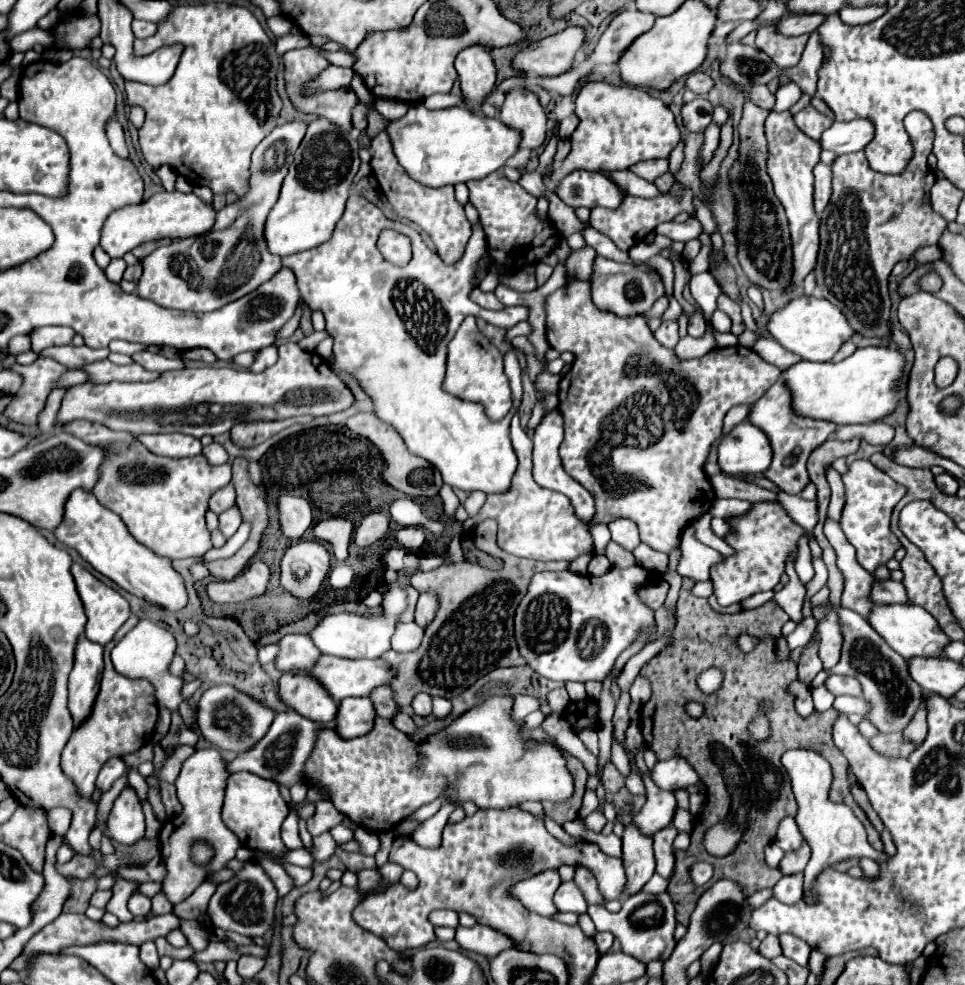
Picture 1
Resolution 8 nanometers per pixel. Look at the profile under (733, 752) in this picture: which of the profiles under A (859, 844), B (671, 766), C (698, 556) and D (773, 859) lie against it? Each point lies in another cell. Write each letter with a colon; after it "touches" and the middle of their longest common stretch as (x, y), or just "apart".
A: touches (827, 793)
B: touches (687, 760)
C: touches (691, 578)
D: touches (764, 857)

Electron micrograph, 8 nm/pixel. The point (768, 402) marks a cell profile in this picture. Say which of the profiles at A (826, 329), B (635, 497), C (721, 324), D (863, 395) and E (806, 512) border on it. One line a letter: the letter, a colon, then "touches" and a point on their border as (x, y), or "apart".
A: apart
B: touches (767, 390)
C: apart
D: touches (801, 414)
E: touches (790, 493)

